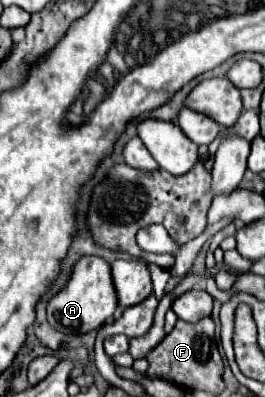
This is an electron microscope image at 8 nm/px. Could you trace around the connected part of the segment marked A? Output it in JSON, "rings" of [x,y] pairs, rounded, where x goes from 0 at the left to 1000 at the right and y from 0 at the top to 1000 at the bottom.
{"rings":[[[306,645],[275,675],[253,715],[185,751],[177,806],[238,841],[321,841],[366,831],[426,801],[442,776],[442,741],[426,736],[426,705],[411,695],[411,665],[366,645]]]}

